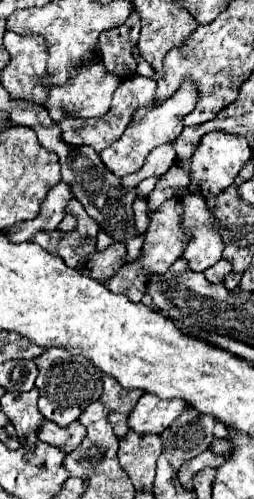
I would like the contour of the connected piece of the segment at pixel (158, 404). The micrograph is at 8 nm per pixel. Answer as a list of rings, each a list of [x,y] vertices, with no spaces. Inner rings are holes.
[[[144,393],[128,417],[128,427],[140,435],[160,435],[184,413],[186,407],[184,399],[156,399],[154,395]]]

